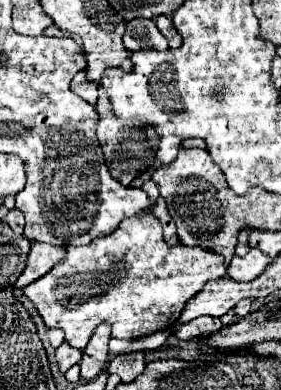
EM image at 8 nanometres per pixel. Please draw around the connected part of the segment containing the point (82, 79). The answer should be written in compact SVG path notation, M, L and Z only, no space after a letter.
M84 70L78 72L78 74L72 78L70 88L72 88L74 94L78 94L80 98L84 98L86 102L96 104L96 100L98 100L98 84L90 82L90 80L86 78L86 72L84 72Z

